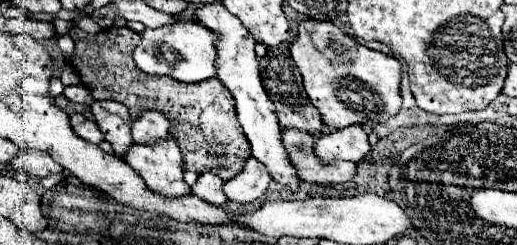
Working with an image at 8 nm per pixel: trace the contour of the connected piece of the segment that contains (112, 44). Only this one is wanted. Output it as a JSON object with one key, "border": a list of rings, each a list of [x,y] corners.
{"border":[[[78,27],[68,29],[68,35],[74,39],[76,55],[70,65],[80,73],[82,85],[92,93],[94,99],[114,99],[124,103],[130,109],[130,117],[138,119],[146,109],[160,111],[170,121],[170,137],[178,141],[182,149],[184,169],[194,173],[212,171],[230,181],[236,173],[242,171],[242,163],[250,157],[250,143],[238,125],[234,113],[234,97],[220,83],[220,79],[200,81],[198,85],[180,83],[170,77],[150,77],[142,73],[134,61],[132,51],[140,41],[140,35],[128,27],[106,29],[98,35],[88,35]]]}

